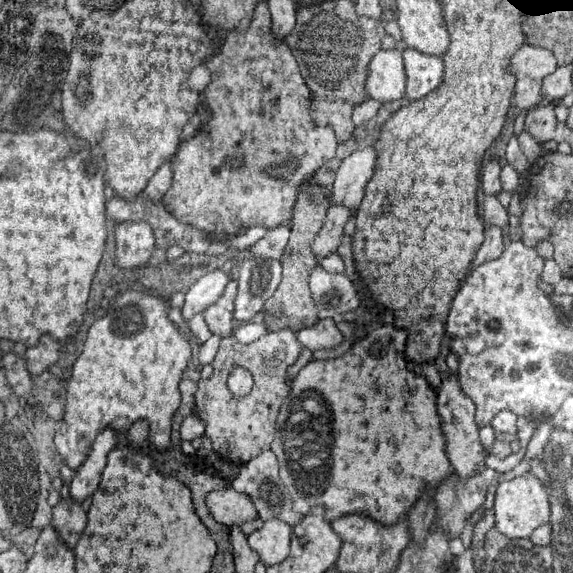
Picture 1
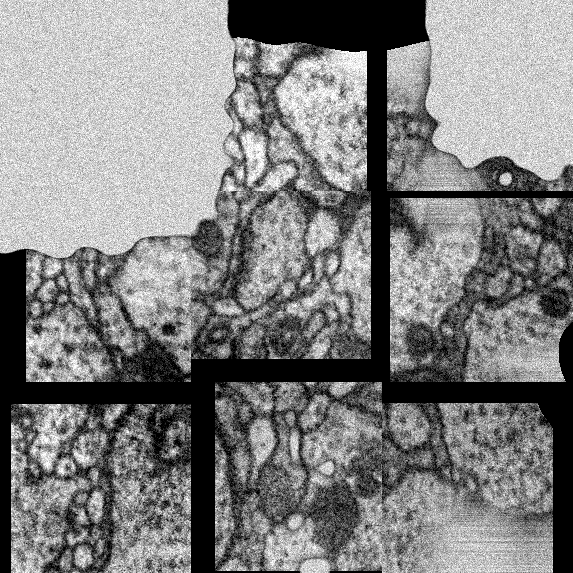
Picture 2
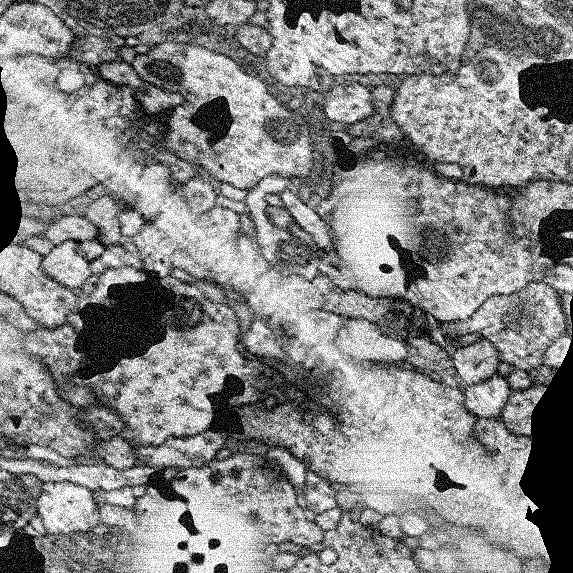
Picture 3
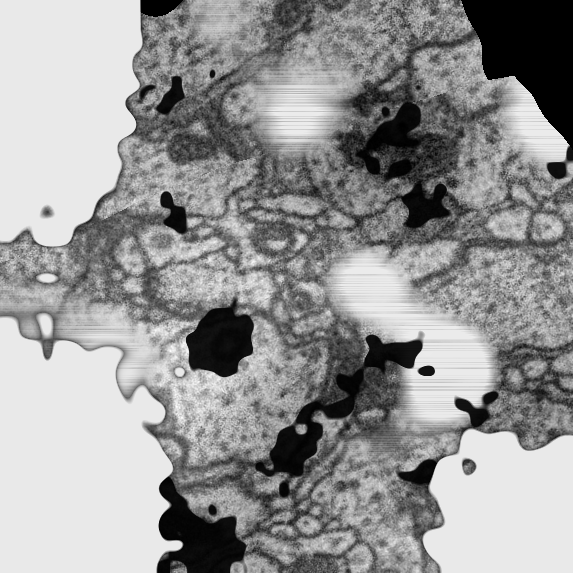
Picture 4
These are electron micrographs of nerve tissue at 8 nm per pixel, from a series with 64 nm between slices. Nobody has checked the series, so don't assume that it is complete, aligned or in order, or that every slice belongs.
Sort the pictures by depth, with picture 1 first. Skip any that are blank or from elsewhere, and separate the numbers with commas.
1, 3, 2, 4

